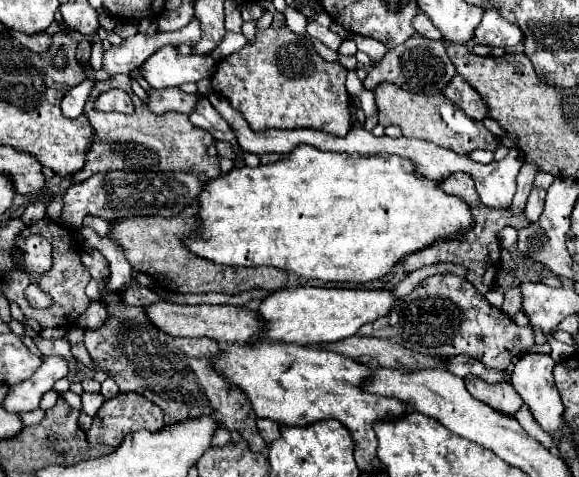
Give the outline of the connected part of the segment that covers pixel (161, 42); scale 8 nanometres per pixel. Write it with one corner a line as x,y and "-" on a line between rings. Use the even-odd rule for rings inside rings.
193,18
183,30
179,32
159,32
157,36
141,36
135,34
129,40
123,40
119,46
111,46
103,54
103,70
111,76
115,74
131,74
135,68
139,68
157,48
161,46
179,46
179,44
189,44
195,46
201,40
199,34
199,22

